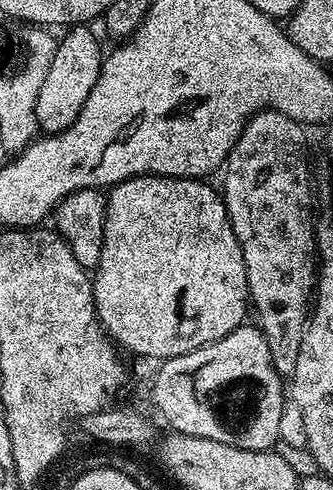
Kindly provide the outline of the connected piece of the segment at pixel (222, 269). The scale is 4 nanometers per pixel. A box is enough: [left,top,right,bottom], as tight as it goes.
[92,175,248,361]

